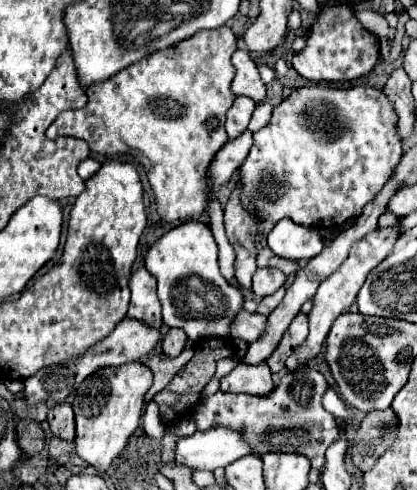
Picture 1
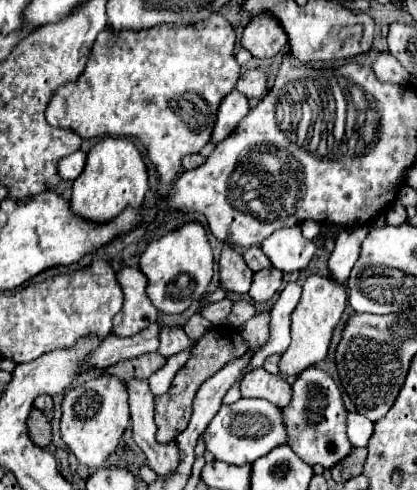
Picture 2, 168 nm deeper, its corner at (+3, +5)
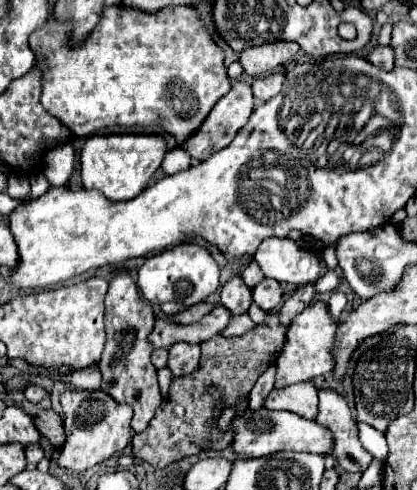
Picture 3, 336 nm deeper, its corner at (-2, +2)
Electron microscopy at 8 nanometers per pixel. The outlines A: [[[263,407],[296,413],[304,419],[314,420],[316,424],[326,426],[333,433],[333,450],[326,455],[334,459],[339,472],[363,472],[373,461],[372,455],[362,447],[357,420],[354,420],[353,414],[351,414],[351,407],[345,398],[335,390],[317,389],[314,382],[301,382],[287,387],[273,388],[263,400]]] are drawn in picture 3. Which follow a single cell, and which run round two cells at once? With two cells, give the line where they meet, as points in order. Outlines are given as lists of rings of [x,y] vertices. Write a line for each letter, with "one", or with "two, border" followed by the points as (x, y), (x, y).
A: two, border (317, 389), (317, 413), (314, 419)

